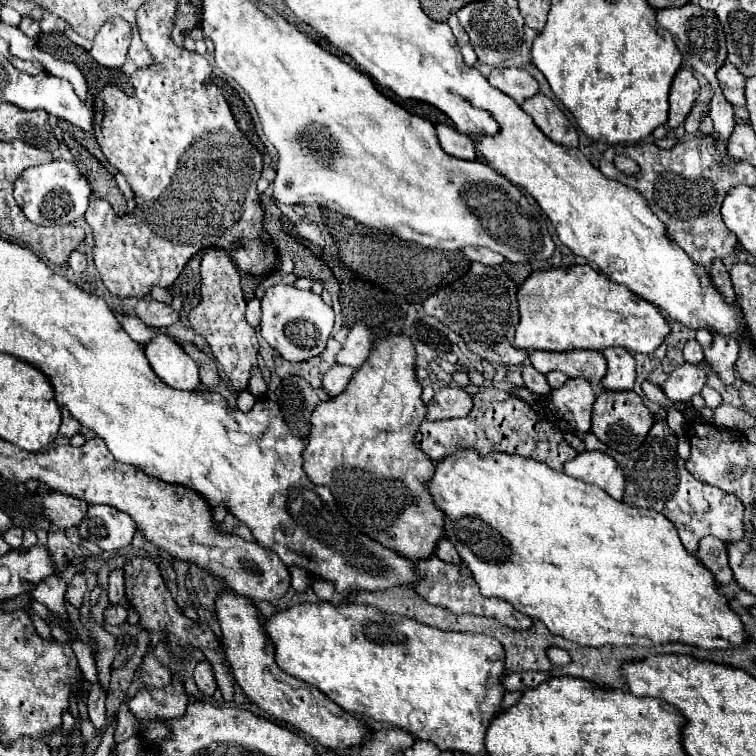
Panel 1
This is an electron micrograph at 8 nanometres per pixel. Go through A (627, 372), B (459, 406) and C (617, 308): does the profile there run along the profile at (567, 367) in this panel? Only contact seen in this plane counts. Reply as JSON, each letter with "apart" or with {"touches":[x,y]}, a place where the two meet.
{"A":{"touches":[606,364]},"B":"apart","C":{"touches":[565,350]}}

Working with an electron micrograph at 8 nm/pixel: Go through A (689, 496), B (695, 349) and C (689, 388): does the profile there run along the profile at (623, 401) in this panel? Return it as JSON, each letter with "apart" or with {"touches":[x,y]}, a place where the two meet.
{"A":{"touches":[618,451]},"B":"apart","C":"apart"}

